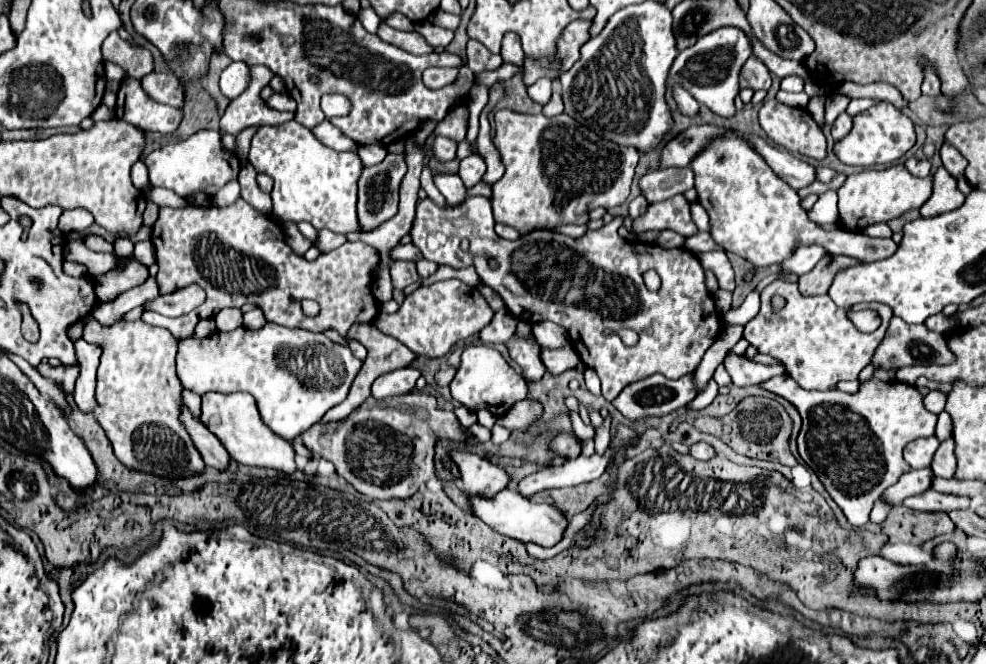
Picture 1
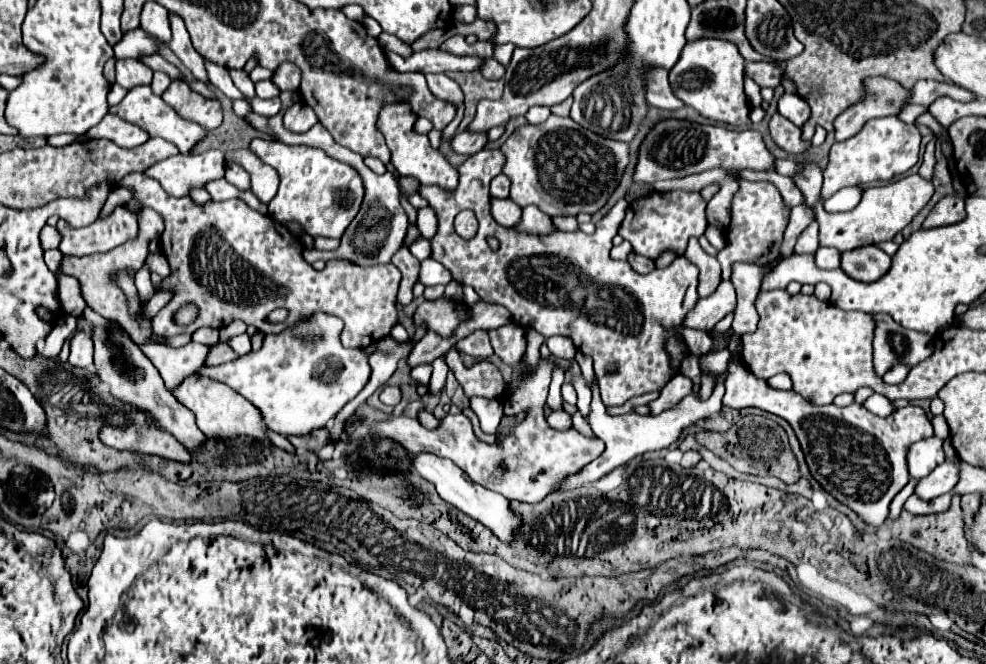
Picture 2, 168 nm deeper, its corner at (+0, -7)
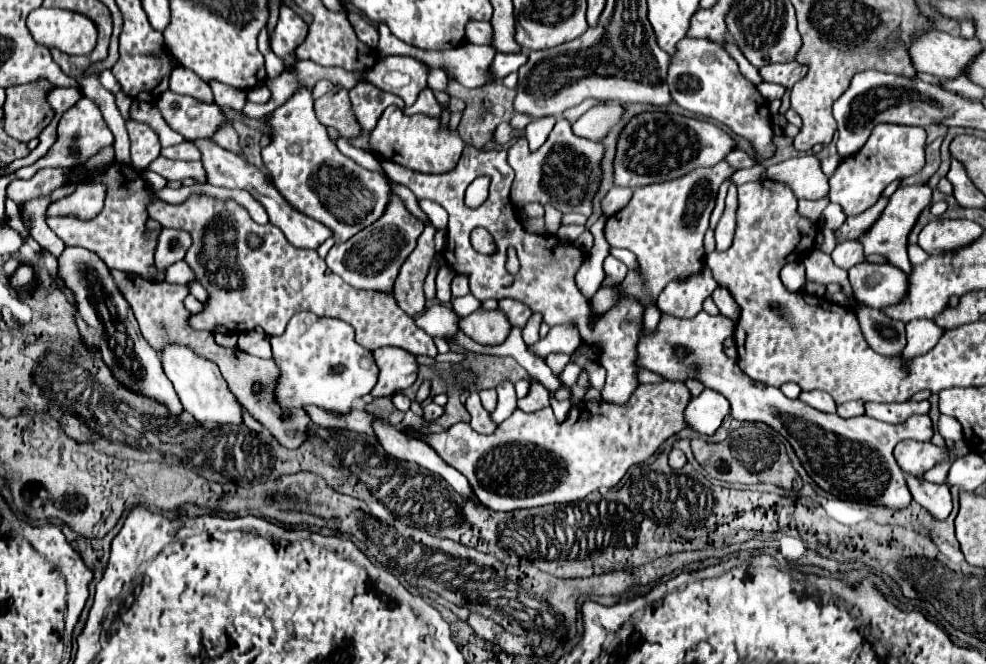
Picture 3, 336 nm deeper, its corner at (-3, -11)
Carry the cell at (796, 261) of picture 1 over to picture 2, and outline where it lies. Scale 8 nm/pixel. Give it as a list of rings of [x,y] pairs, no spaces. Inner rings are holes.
[[[819,247],[815,251],[815,265],[821,269],[835,269],[839,267],[839,251],[837,249],[829,249],[829,247]]]

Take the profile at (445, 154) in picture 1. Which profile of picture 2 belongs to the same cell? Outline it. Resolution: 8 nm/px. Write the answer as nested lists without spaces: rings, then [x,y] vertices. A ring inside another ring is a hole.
[[[457,133],[453,139],[451,139],[451,147],[455,153],[459,155],[465,155],[465,157],[471,157],[475,155],[477,151],[481,151],[487,143],[487,135],[485,133]]]

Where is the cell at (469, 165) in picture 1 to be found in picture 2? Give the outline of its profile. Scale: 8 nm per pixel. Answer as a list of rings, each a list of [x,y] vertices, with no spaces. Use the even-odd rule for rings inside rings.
[[[483,149],[475,155],[471,155],[461,167],[459,167],[459,187],[451,193],[439,189],[439,187],[419,187],[419,195],[429,201],[429,207],[435,211],[439,227],[435,237],[431,237],[431,259],[437,259],[453,279],[461,285],[471,285],[479,297],[485,303],[497,303],[503,305],[511,315],[513,321],[521,327],[529,327],[539,331],[545,337],[551,335],[567,335],[577,351],[583,355],[589,355],[593,359],[593,369],[597,375],[597,385],[601,391],[601,399],[605,407],[619,407],[627,399],[651,391],[661,391],[673,377],[673,357],[667,351],[667,341],[677,339],[683,341],[677,333],[683,327],[683,321],[687,317],[685,307],[685,295],[689,289],[691,297],[691,309],[693,303],[699,299],[695,295],[699,285],[699,269],[687,259],[677,257],[669,267],[653,269],[647,275],[637,273],[627,261],[615,261],[611,259],[609,251],[613,247],[613,237],[619,231],[619,225],[623,223],[623,215],[627,209],[627,201],[619,199],[615,207],[609,211],[607,217],[603,217],[597,223],[597,229],[593,235],[585,235],[581,231],[577,233],[551,233],[551,235],[525,235],[509,231],[507,227],[501,227],[489,213],[489,183],[495,175],[501,173],[503,167],[503,155],[499,149]],[[471,209],[475,211],[479,219],[479,235],[473,239],[461,239],[453,229],[453,219],[459,211]],[[487,237],[495,237],[499,241],[499,249],[491,251],[487,245]]]

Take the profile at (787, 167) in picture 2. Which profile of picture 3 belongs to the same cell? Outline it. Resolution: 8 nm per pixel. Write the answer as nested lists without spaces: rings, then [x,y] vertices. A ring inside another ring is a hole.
[[[736,145],[726,157],[724,157],[726,163],[730,163],[732,169],[742,169],[742,167],[754,167],[756,163],[740,149],[740,145]]]

